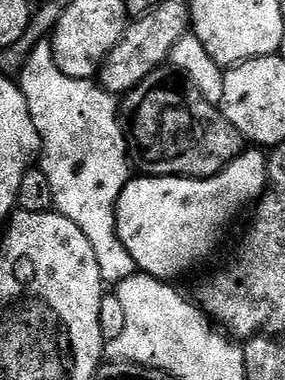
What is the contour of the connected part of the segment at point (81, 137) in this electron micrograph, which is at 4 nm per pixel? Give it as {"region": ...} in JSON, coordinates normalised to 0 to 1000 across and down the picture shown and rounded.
{"region":[[[168,103],[133,111],[102,134],[98,153],[84,161],[84,184],[63,200],[63,221],[77,250],[91,250],[105,313],[119,313],[119,334],[140,358],[133,439],[172,474],[193,558],[246,576],[246,587],[270,592],[288,618],[316,629],[316,650],[330,650],[330,682],[344,682],[344,713],[358,713],[368,745],[411,745],[449,726],[477,724],[484,711],[470,682],[456,682],[456,661],[428,650],[407,616],[407,537],[421,505],[449,489],[470,455],[442,411],[442,350],[428,337],[411,258],[333,211],[291,213],[246,197],[218,197],[218,187],[204,187],[204,166],[189,166],[182,113]]]}

